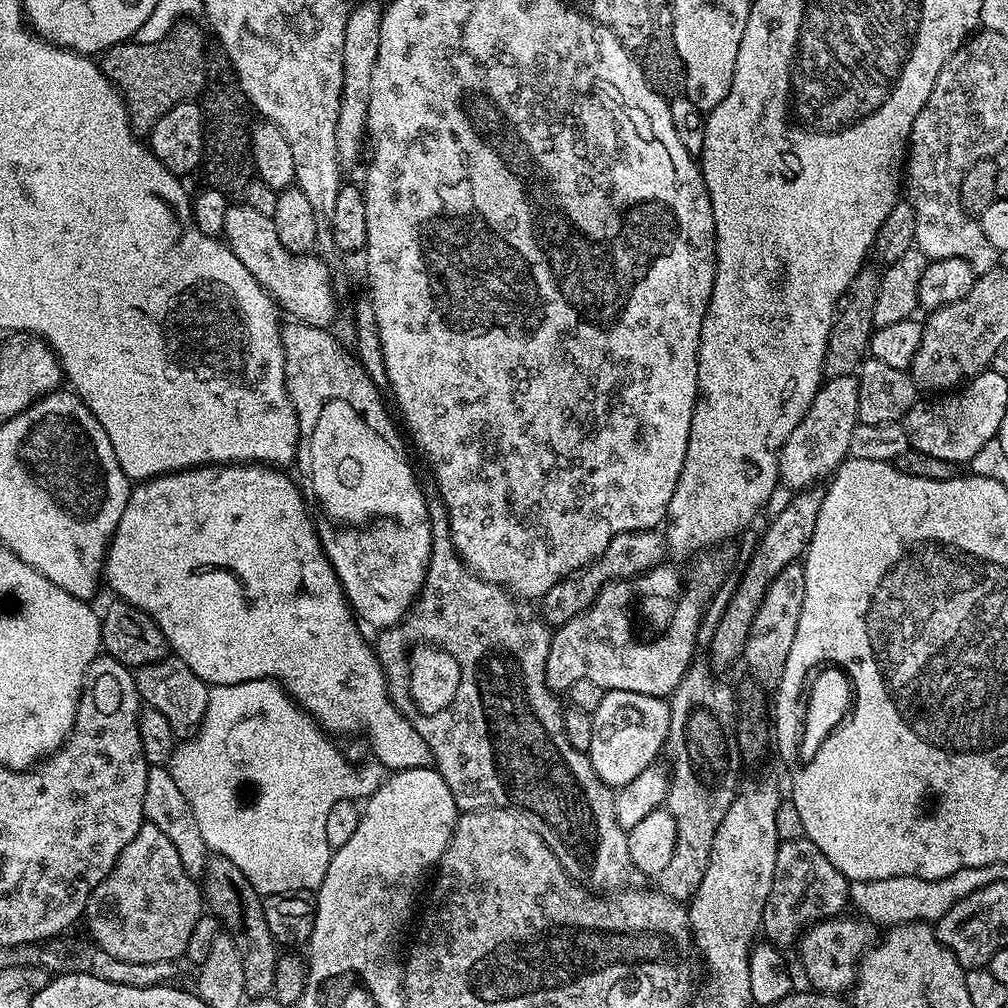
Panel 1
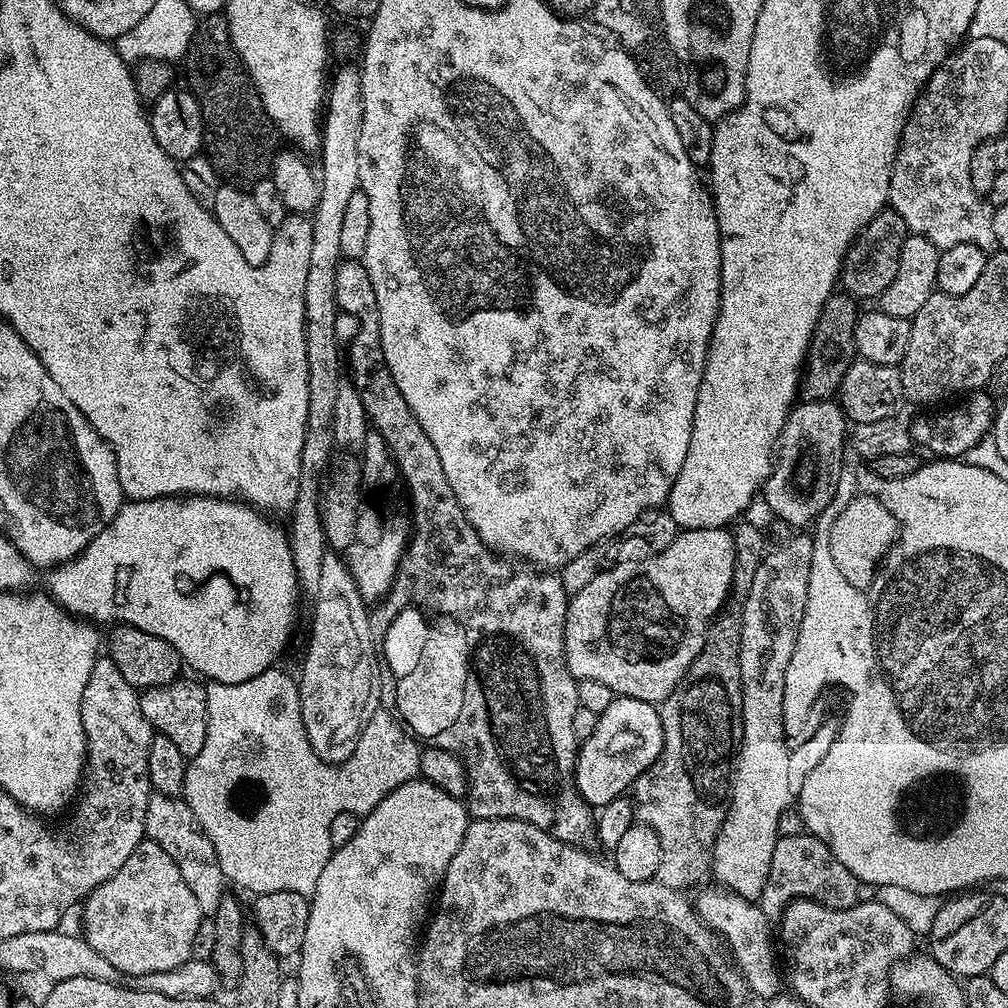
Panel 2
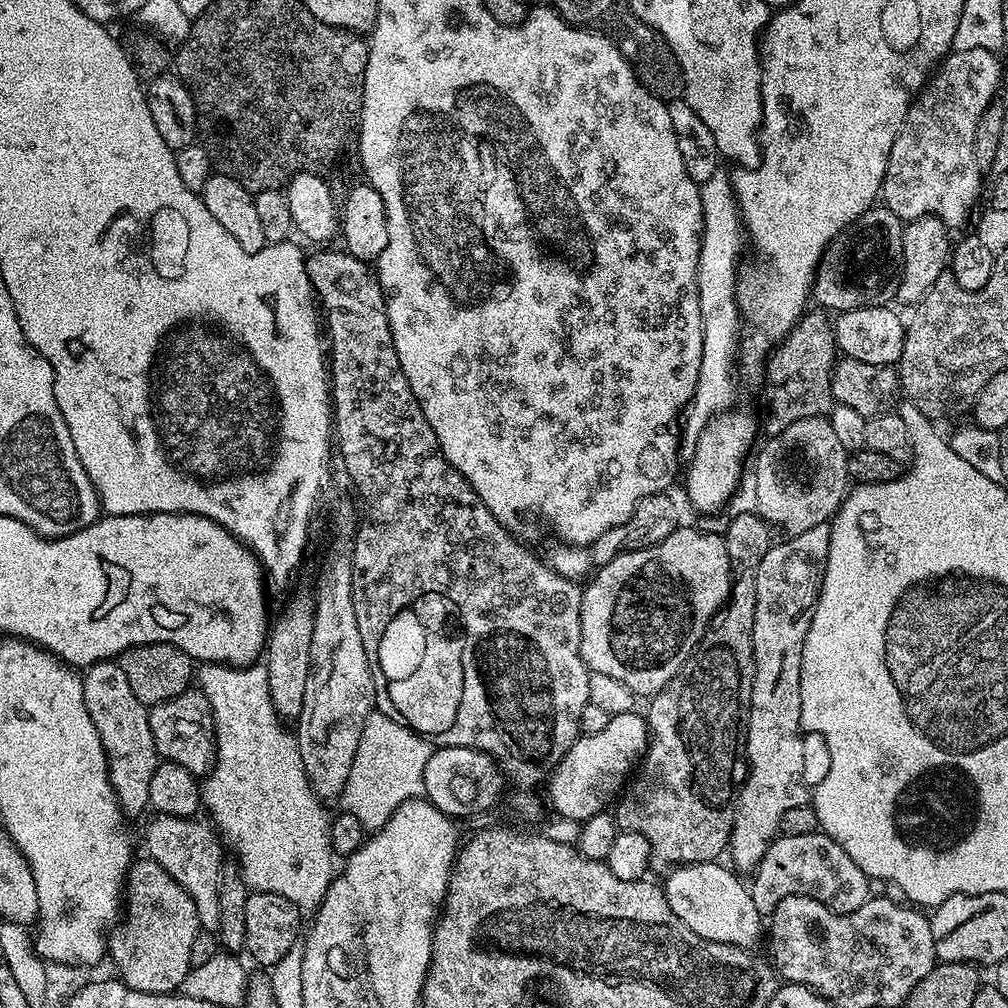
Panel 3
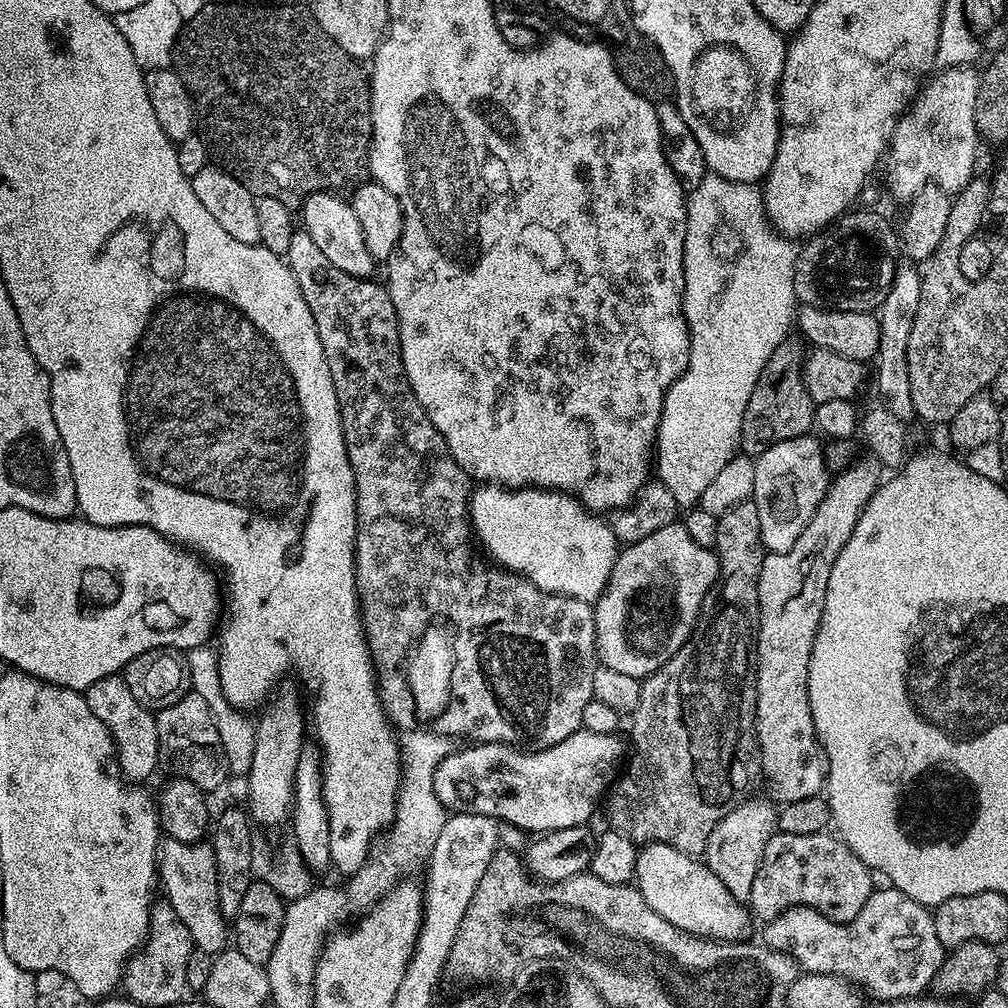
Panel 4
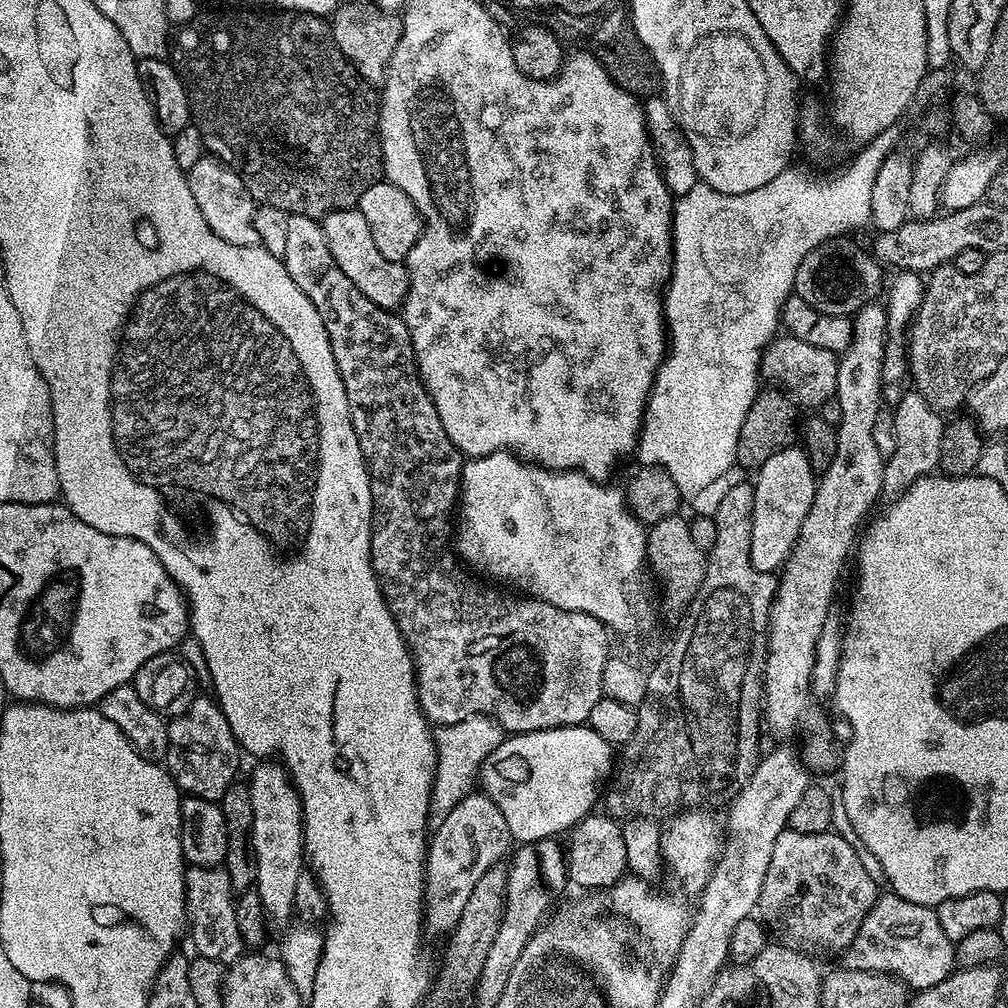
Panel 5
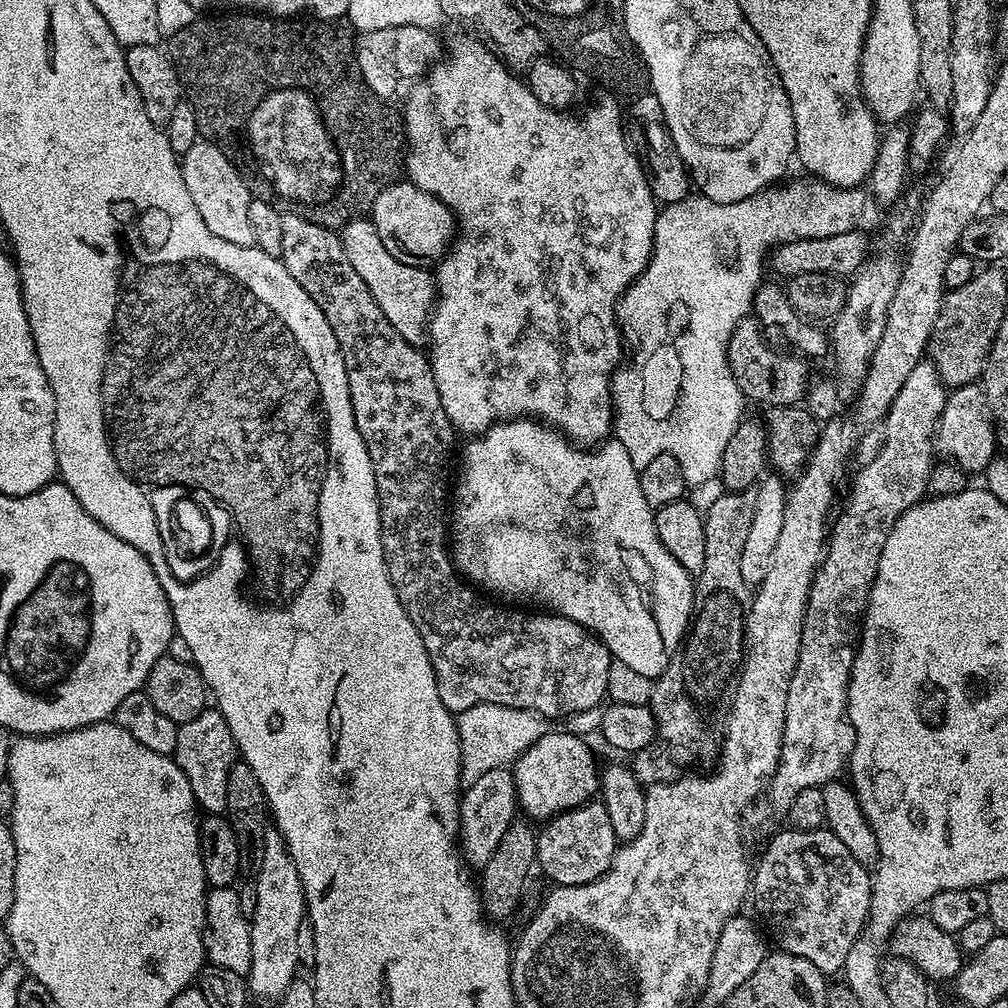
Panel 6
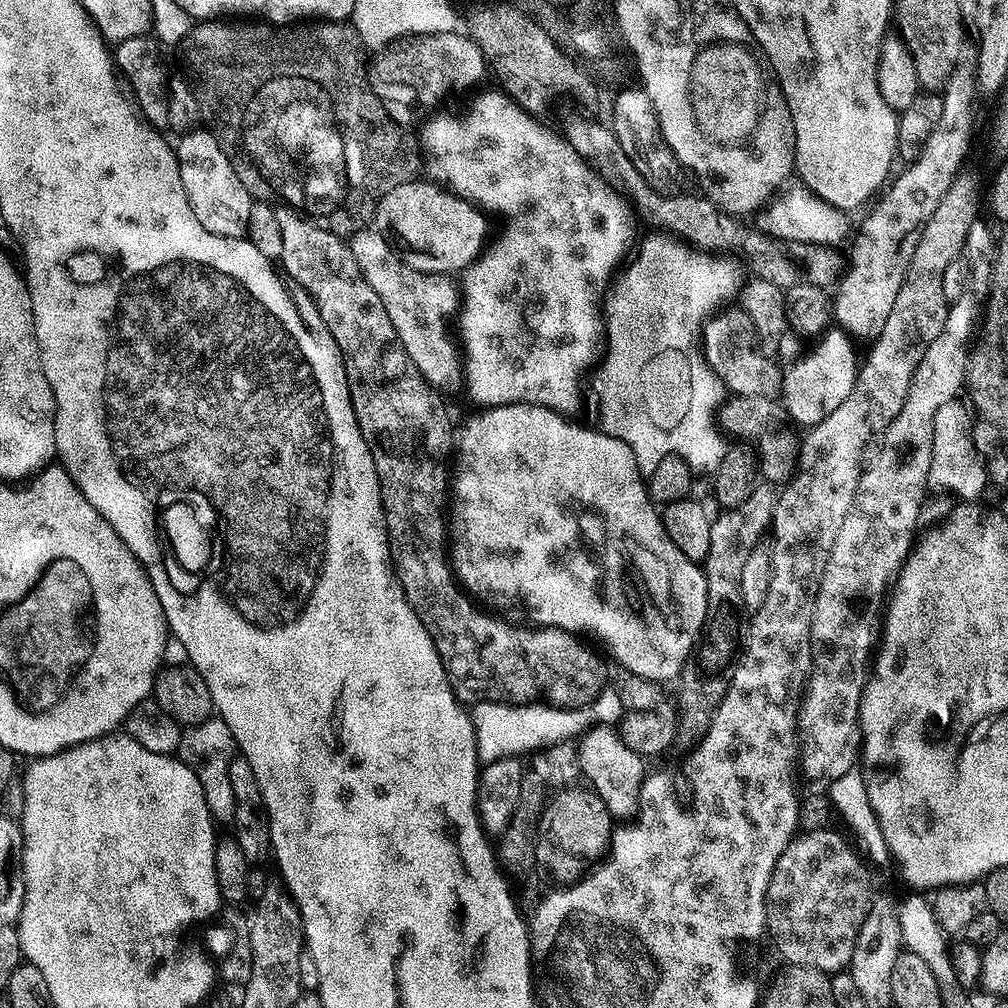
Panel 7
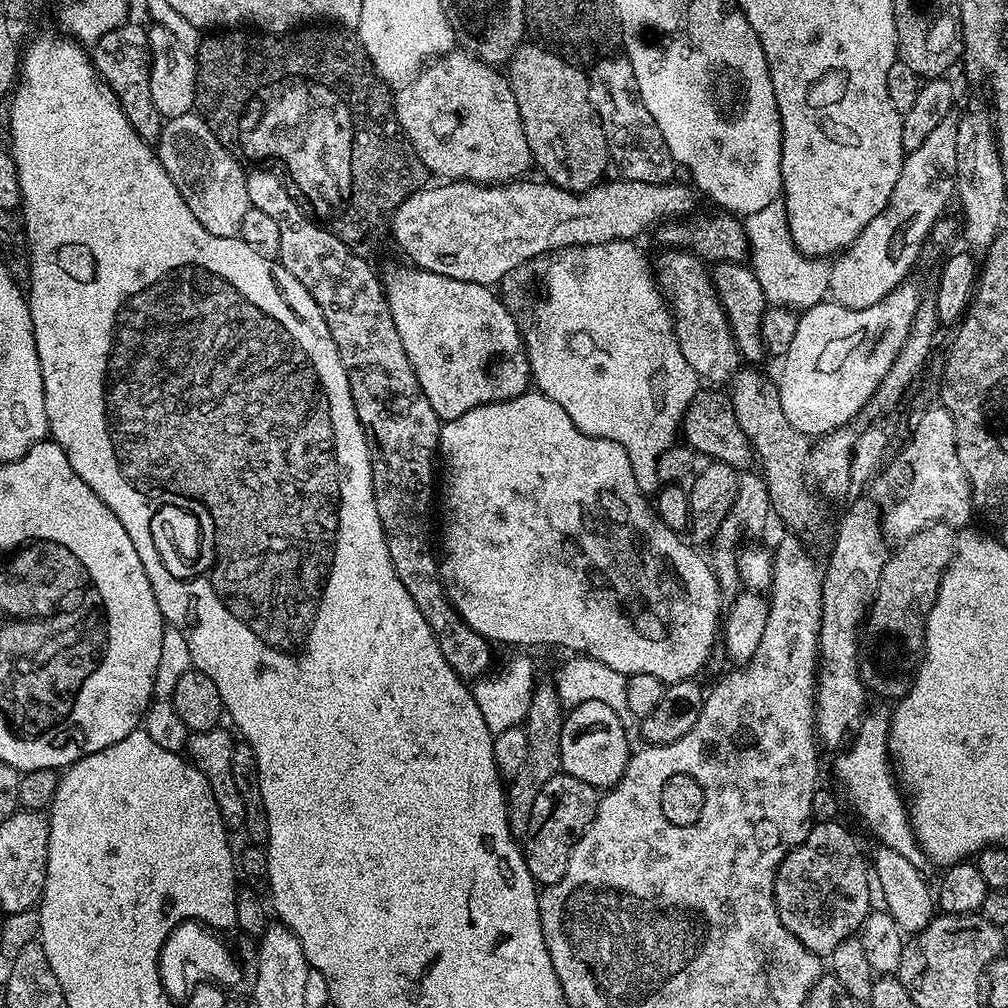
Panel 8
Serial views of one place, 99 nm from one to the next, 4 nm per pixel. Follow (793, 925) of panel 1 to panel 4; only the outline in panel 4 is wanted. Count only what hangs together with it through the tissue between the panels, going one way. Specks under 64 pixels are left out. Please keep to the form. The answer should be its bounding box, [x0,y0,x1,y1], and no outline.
[746,831,874,923]

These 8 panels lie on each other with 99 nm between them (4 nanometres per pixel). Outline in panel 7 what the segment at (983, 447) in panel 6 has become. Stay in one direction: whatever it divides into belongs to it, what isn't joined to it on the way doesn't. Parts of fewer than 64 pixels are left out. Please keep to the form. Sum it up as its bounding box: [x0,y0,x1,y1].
[929,398,990,502]

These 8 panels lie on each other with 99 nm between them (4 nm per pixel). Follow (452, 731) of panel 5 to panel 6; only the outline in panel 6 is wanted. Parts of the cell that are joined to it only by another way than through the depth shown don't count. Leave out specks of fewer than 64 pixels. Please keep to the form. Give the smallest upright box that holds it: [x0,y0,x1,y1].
[456,704,549,785]

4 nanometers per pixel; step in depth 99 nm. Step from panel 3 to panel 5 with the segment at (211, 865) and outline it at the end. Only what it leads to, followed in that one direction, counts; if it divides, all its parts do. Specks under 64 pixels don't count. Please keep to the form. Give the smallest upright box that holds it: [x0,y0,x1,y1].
[184,867,245,966]

